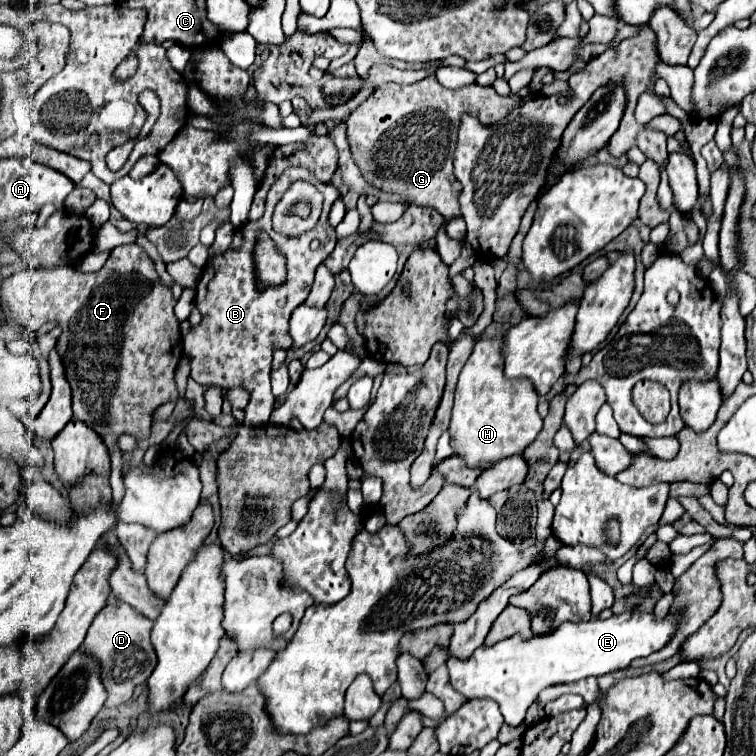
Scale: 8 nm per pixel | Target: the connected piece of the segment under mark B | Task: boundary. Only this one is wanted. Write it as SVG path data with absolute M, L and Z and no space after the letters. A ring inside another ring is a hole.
M288 168L270 188L264 216L258 222L248 222L246 226L236 230L230 248L222 256L212 258L210 264L206 264L204 274L196 286L196 308L202 312L202 322L194 326L190 334L184 338L184 354L190 356L190 366L192 366L190 378L194 378L204 386L244 388L246 392L250 392L250 402L244 408L244 422L242 422L246 428L264 426L274 410L276 400L270 392L272 354L278 348L290 348L292 338L288 334L288 318L292 310L306 300L316 268L336 246L334 228L328 224L328 212L336 198L338 198L338 190L332 184L324 184L316 180L304 168ZM296 180L306 180L314 184L326 196L324 196L324 210L318 224L310 232L304 232L302 236L288 238L272 230L272 214L282 194ZM258 232L266 232L276 242L276 246L282 250L286 258L286 270L288 270L286 282L280 286L264 288L262 296L252 268L252 248L256 246ZM314 238L320 240L318 250L310 250L310 242Z

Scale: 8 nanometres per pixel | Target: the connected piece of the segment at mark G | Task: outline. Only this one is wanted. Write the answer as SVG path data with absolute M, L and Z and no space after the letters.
M434 74L426 76L424 80L418 80L416 84L384 84L376 88L374 94L366 102L362 102L346 120L350 152L368 184L374 184L374 180L380 178L380 190L390 188L390 192L396 192L404 202L436 208L442 216L446 216L446 220L450 220L460 214L458 208L460 184L456 182L456 194L454 194L454 166L452 166L452 152L456 150L456 132L458 132L460 116L474 114L482 124L494 124L496 120L502 120L508 112L518 107L519 100L524 102L526 99L526 95L522 93L511 93L503 97L492 86L480 86L480 84L470 84L458 90L444 88L434 78Z

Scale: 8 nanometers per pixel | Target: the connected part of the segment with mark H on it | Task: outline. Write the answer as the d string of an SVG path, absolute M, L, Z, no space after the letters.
M500 338L496 340L480 340L468 362L464 364L462 372L460 372L460 380L456 386L456 400L454 400L454 408L452 408L452 420L450 420L450 444L456 450L456 456L464 458L468 466L476 468L476 466L492 466L512 454L522 454L524 448L534 442L534 438L538 436L540 428L542 428L542 418L536 410L538 406L538 394L532 388L530 380L508 380L502 374L502 366L504 366L504 358L500 354Z

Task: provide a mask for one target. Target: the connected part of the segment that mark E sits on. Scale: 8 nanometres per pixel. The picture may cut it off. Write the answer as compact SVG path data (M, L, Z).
M626 610L620 616L608 620L592 618L588 622L564 622L560 628L546 632L544 636L510 636L492 646L480 646L470 658L446 660L450 682L464 698L492 698L500 704L500 712L510 726L522 724L526 710L538 698L538 694L554 684L576 682L588 676L604 676L614 670L628 668L634 658L648 656L660 650L672 636L676 618L666 616L654 620L652 614L638 614Z

